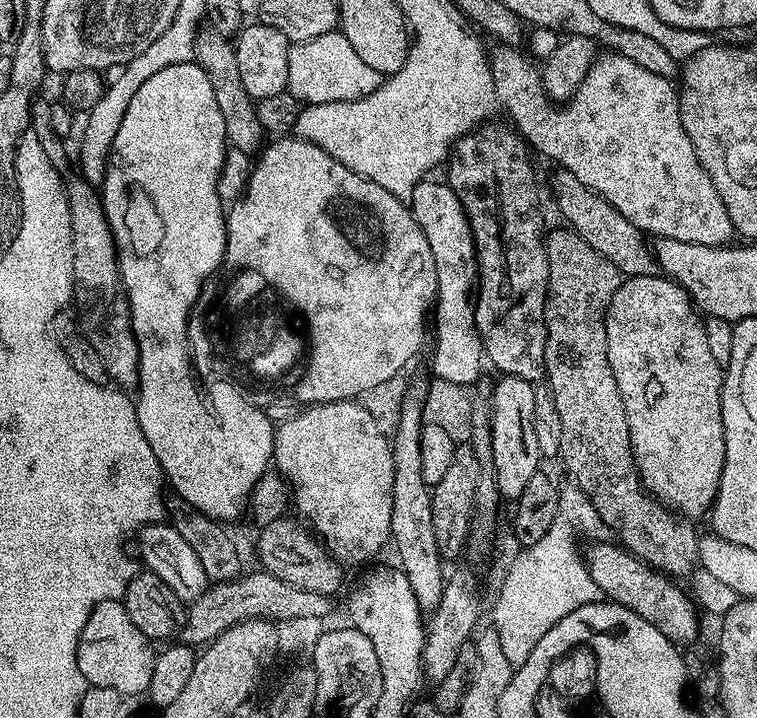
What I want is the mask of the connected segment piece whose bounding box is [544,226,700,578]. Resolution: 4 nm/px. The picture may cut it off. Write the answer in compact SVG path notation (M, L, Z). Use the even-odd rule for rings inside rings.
M559 227L553 232L549 231L544 241L548 255L548 297L544 303L544 325L548 327L548 333L544 374L558 408L559 421L562 422L559 459L564 459L572 475L569 477L588 495L605 529L611 535L613 532L617 536L613 537L623 547L652 568L676 578L687 577L698 564L698 532L688 525L691 523L685 517L661 504L640 480L636 459L632 457L626 406L622 406L622 394L618 390L614 370L610 370L604 316L608 313L612 296L618 290L622 274L614 262L606 262L606 258L602 258L594 246L586 246L586 242L582 242L582 238L578 238L571 228Z

